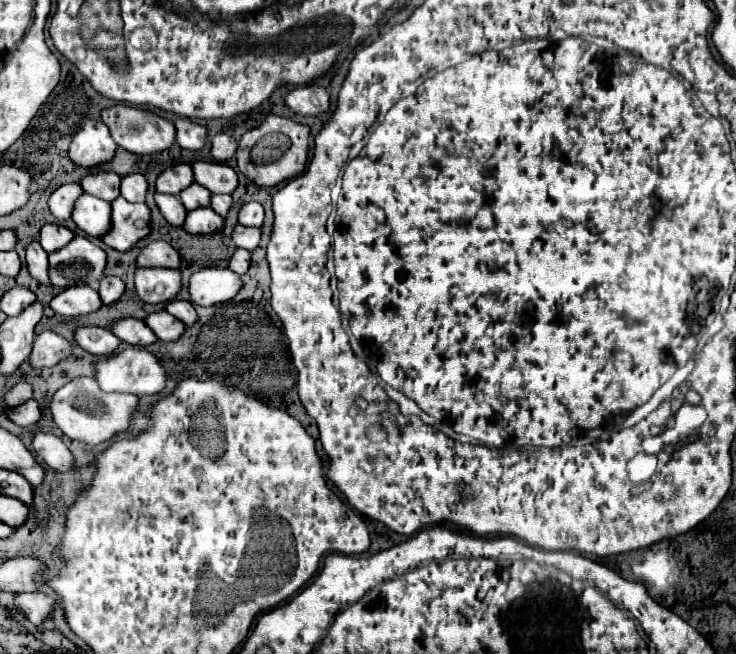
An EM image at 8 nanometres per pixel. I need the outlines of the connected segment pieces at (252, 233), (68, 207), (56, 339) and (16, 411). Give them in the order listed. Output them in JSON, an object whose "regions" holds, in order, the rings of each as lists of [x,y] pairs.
{"regions":[[[[236,225],[236,229],[232,231],[232,239],[238,247],[246,249],[246,251],[254,251],[260,243],[260,229],[256,227],[244,227],[244,225]]],[[[68,183],[58,187],[52,195],[50,195],[50,211],[56,219],[60,221],[68,221],[70,213],[74,211],[74,201],[78,201],[78,197],[82,197],[82,187],[78,183]]],[[[44,331],[36,335],[30,363],[32,367],[54,367],[66,357],[70,357],[70,353],[72,345],[62,335],[58,335],[56,331]]],[[[30,399],[26,403],[22,403],[20,407],[14,407],[14,409],[8,409],[8,417],[16,423],[16,425],[22,425],[22,427],[30,427],[30,425],[36,425],[42,417],[42,409],[38,405],[36,399]]]]}

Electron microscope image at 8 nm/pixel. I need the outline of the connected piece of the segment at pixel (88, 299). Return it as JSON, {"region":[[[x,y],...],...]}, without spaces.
{"region":[[[70,287],[60,291],[52,301],[50,307],[64,317],[78,317],[78,315],[88,315],[94,313],[102,307],[102,299],[96,289],[92,287]]]}

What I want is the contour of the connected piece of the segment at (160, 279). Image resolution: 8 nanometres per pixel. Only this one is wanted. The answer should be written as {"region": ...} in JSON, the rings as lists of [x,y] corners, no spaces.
{"region":[[[136,269],[136,293],[146,303],[168,303],[182,289],[182,277],[176,269]]]}

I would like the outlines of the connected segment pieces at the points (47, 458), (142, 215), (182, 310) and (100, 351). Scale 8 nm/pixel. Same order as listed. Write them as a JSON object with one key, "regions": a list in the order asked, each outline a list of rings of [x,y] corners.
{"regions":[[[[36,433],[34,449],[36,449],[36,453],[42,457],[42,461],[50,469],[62,471],[62,473],[74,469],[74,455],[72,455],[72,451],[56,435]]],[[[118,197],[112,203],[112,229],[102,237],[102,241],[108,247],[126,253],[150,233],[150,207],[146,203],[130,203],[124,197]]],[[[176,299],[176,301],[168,303],[166,311],[168,311],[170,315],[174,315],[176,319],[184,321],[186,325],[192,325],[192,321],[198,319],[198,313],[196,313],[196,309],[194,309],[194,305],[192,305],[190,301],[180,301],[180,299]]],[[[80,327],[74,333],[74,341],[82,345],[82,349],[98,357],[110,357],[110,353],[114,353],[122,343],[118,337],[112,335],[110,329],[104,327]]]]}

